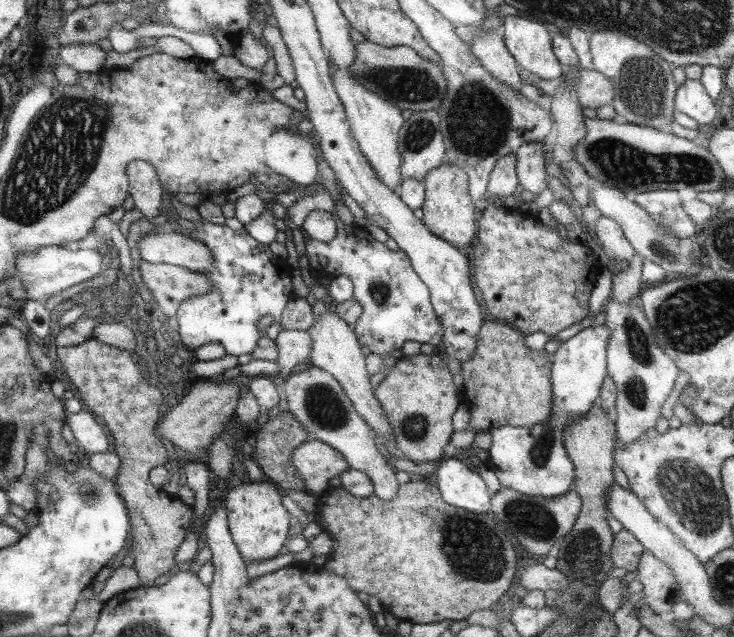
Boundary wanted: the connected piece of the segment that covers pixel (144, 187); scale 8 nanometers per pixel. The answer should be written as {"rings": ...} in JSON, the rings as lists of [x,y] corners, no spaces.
{"rings":[[[137,160],[127,166],[128,194],[143,218],[157,216],[161,204],[162,186],[158,181],[155,169],[147,162]]]}

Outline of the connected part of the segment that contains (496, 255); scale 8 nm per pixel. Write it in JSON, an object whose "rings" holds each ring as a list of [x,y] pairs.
{"rings":[[[489,202],[483,205],[483,216],[475,241],[472,247],[475,258],[473,278],[475,286],[481,292],[486,311],[491,316],[509,322],[522,333],[543,332],[551,337],[586,317],[589,292],[593,288],[597,274],[603,270],[587,245],[581,246],[573,244],[569,239],[563,240],[557,230],[541,225],[535,216],[523,215],[521,212],[513,214],[511,210],[497,208]]]}

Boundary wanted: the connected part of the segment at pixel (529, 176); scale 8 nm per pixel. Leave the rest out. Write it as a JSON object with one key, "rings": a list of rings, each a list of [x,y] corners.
{"rings":[[[541,141],[524,142],[514,153],[518,184],[537,195],[546,187],[547,178],[541,146]]]}

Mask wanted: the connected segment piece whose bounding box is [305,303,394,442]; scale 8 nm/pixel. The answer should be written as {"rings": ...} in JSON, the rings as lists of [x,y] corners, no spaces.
{"rings":[[[328,303],[327,307],[323,315],[314,316],[313,324],[305,330],[312,340],[311,353],[309,353],[311,366],[327,371],[340,384],[341,388],[344,388],[358,414],[368,422],[373,431],[377,432],[377,438],[392,442],[394,440],[393,430],[389,426],[380,401],[376,399],[376,396],[373,396],[373,388],[369,384],[369,376],[365,370],[365,358],[359,348],[360,342],[357,342],[358,338],[355,338],[356,333],[344,319],[335,313],[331,303]]]}

